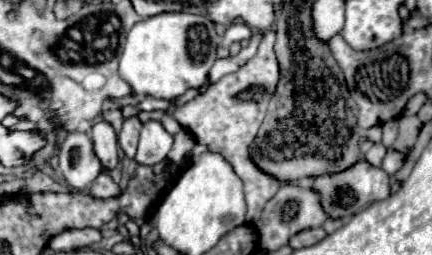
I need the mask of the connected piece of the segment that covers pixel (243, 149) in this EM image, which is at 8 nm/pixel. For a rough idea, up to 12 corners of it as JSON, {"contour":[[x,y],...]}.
{"contour":[[267,30],[243,68],[171,114],[243,180],[249,224],[283,186],[251,140],[279,82]]}

